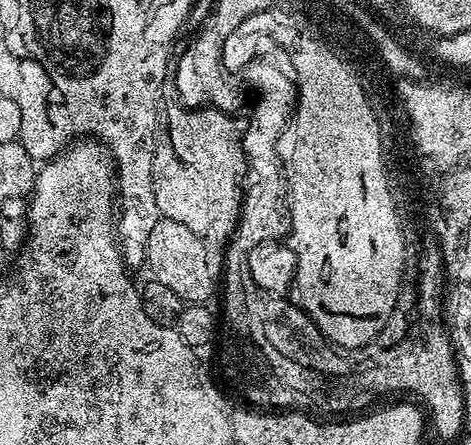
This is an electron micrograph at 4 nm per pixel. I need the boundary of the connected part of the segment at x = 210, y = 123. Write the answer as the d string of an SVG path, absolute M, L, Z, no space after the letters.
M207 107L200 108L200 115L184 117L184 125L186 125L184 127L184 135L166 135L166 140L156 150L156 158L152 168L154 199L158 199L161 217L169 217L174 219L174 223L182 223L184 227L190 227L190 231L194 231L194 235L198 235L204 241L207 241L209 246L216 247L216 245L220 244L220 246L223 246L240 223L240 203L244 199L244 178L248 172L248 160L244 157L244 131L246 125L243 120L239 121L236 115L233 115L231 112L222 109L209 109Z

